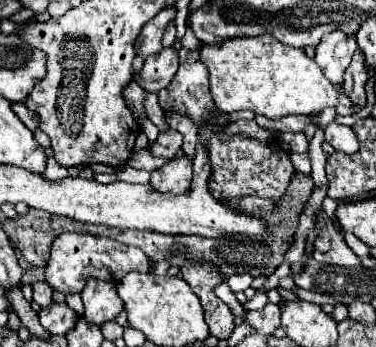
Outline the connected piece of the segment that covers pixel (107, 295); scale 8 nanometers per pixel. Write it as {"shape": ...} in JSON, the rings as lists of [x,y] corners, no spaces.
{"shape":[[[88,280],[86,288],[82,290],[82,302],[84,302],[82,318],[94,326],[116,320],[116,316],[124,308],[116,292],[116,286],[112,282],[102,282],[102,280]]]}

